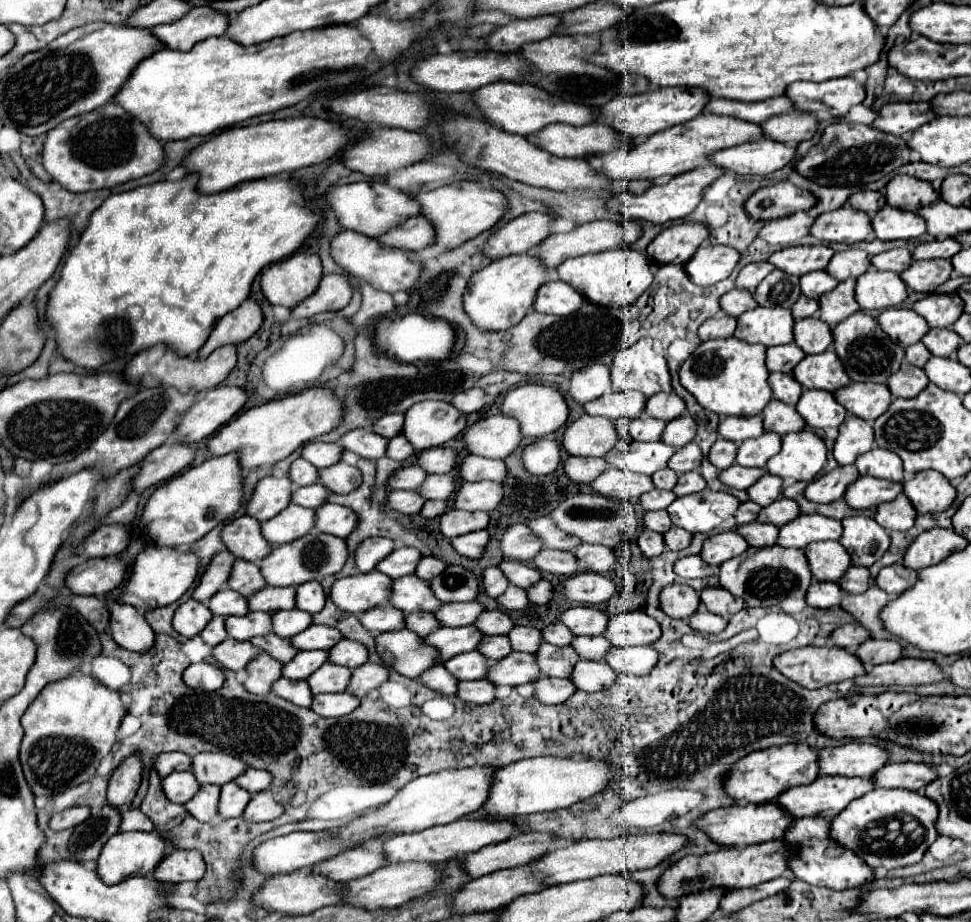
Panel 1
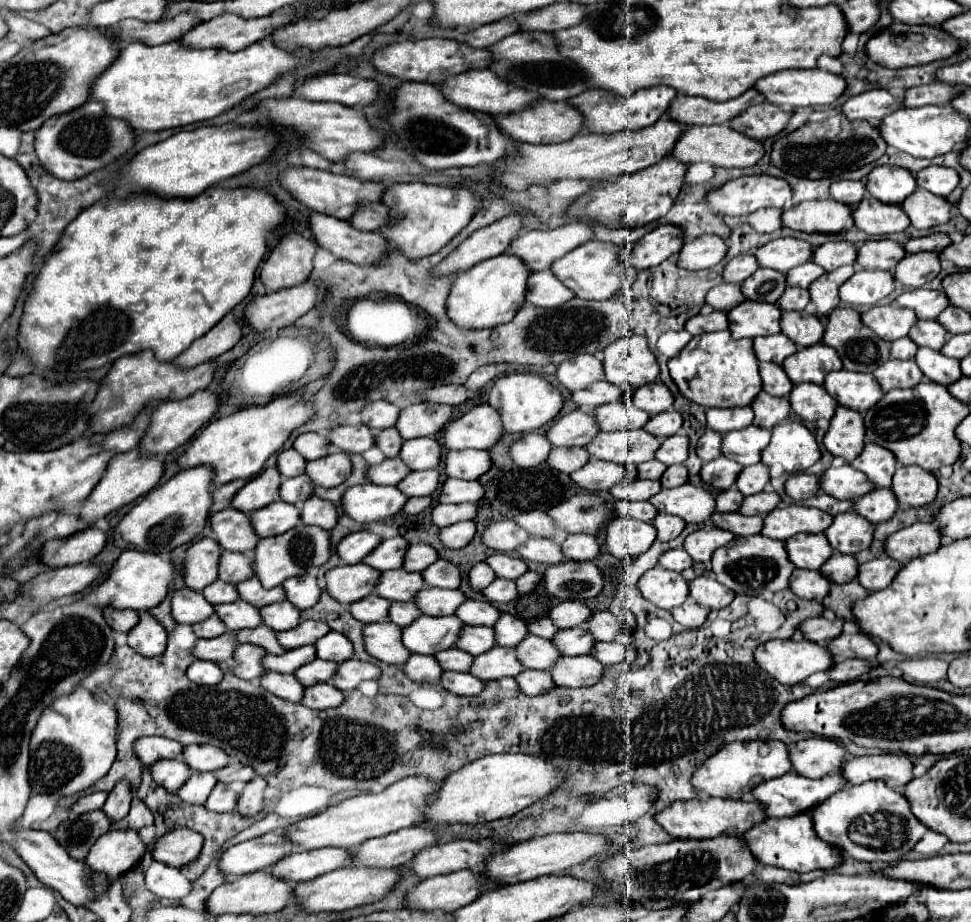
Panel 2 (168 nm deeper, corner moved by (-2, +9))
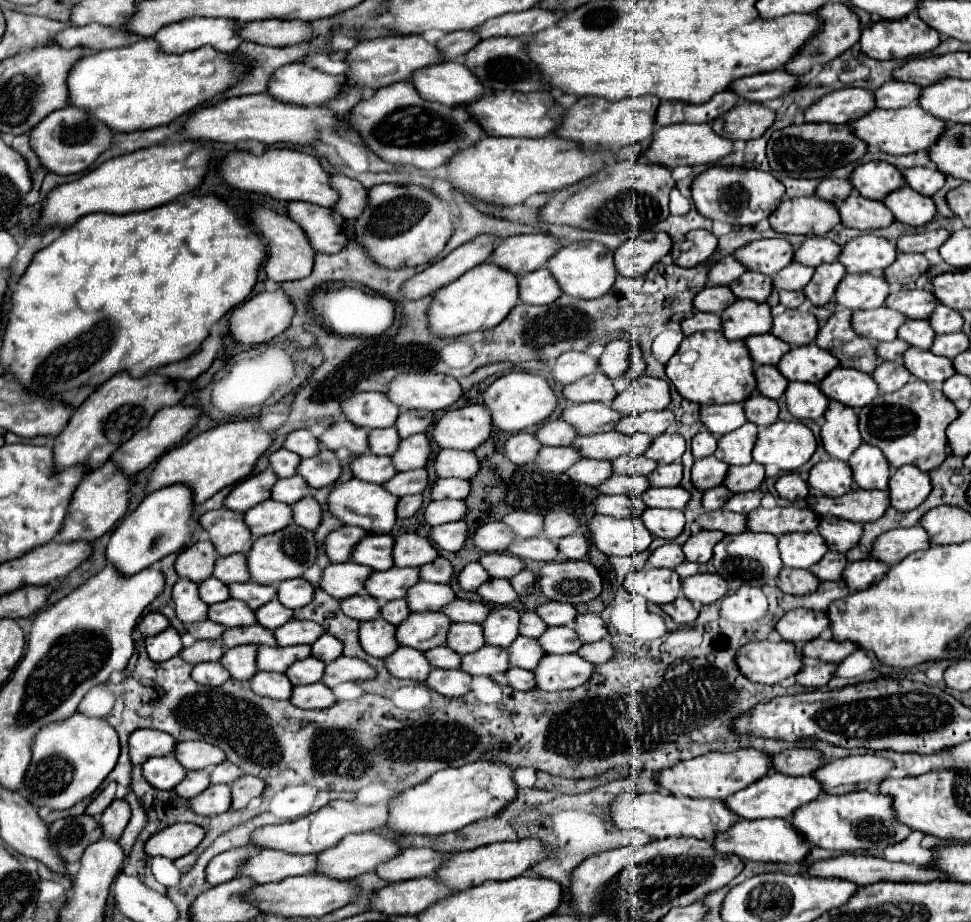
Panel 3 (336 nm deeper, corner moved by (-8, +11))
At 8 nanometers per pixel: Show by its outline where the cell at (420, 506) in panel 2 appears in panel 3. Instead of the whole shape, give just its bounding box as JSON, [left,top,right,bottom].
[397,494,421,518]

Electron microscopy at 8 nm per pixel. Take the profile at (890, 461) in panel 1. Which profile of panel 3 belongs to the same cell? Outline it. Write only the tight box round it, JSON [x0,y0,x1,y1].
[847,444,889,490]

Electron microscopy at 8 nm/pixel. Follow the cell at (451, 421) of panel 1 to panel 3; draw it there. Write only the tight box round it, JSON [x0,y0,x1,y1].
[395,410,433,438]

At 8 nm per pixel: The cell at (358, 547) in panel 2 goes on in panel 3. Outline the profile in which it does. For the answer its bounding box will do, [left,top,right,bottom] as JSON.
[323,526,367,562]

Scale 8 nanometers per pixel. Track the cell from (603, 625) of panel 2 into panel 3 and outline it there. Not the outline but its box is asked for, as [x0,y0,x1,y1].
[571,614,607,642]

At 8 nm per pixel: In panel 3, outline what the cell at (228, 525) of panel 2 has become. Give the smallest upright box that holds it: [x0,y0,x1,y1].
[199,508,253,556]

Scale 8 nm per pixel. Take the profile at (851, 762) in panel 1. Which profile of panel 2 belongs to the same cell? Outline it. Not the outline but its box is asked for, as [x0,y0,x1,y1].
[791,738,849,778]

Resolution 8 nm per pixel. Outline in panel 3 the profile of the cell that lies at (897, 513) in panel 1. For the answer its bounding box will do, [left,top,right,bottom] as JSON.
[807,490,889,522]

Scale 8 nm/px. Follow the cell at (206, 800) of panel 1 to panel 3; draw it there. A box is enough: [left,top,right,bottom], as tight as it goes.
[175,770,211,798]

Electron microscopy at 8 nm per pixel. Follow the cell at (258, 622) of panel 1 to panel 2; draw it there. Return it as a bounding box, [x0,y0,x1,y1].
[215,600,263,630]

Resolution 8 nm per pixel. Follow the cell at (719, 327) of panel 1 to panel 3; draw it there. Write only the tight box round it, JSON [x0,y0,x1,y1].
[681,312,721,336]

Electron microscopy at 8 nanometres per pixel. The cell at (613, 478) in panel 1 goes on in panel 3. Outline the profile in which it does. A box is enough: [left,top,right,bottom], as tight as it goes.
[565,458,613,486]

